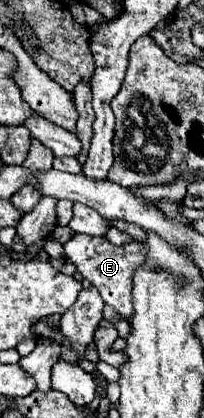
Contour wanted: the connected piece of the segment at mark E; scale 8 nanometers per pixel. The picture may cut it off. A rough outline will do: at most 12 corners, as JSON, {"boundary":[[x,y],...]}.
{"boundary":[[75,235],[65,255],[121,317],[133,313],[131,277],[145,261],[133,241]]}

